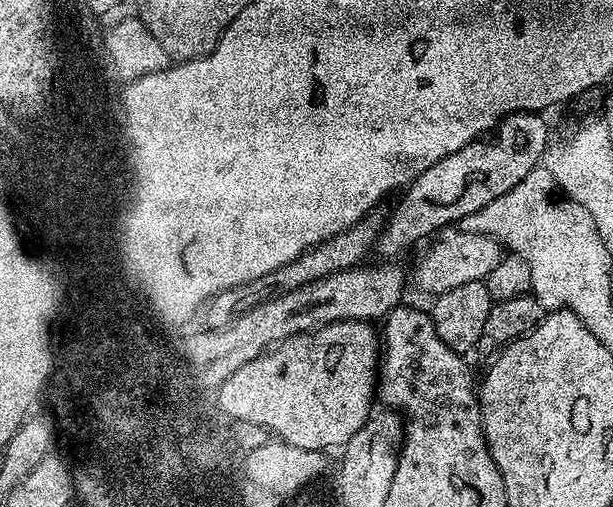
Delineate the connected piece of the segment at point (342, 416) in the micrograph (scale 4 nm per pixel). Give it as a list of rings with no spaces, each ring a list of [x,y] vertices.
[[[333,322],[327,326],[321,326],[319,330],[309,334],[297,334],[291,338],[286,338],[283,342],[279,342],[277,346],[267,350],[262,357],[256,360],[248,360],[248,364],[244,364],[244,368],[236,368],[236,372],[232,372],[232,376],[228,376],[228,380],[224,380],[222,385],[217,387],[216,406],[220,410],[228,412],[230,417],[234,418],[235,422],[256,424],[268,431],[275,439],[286,442],[288,445],[295,445],[297,448],[330,452],[333,446],[338,446],[337,448],[345,447],[346,442],[352,440],[352,436],[356,436],[356,432],[360,432],[360,428],[366,423],[367,418],[371,417],[372,409],[370,410],[370,405],[373,404],[374,398],[376,399],[376,383],[379,373],[379,331],[368,322]]]

